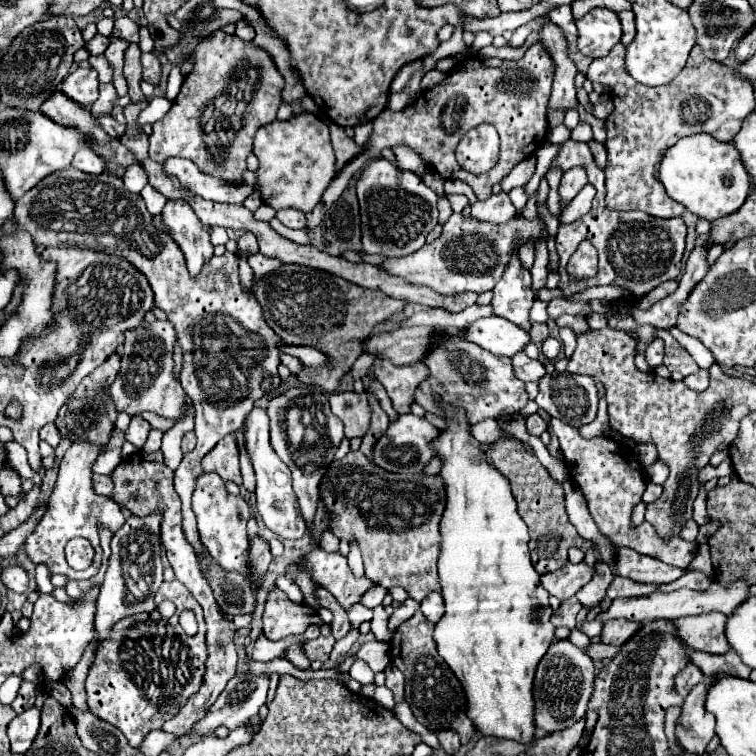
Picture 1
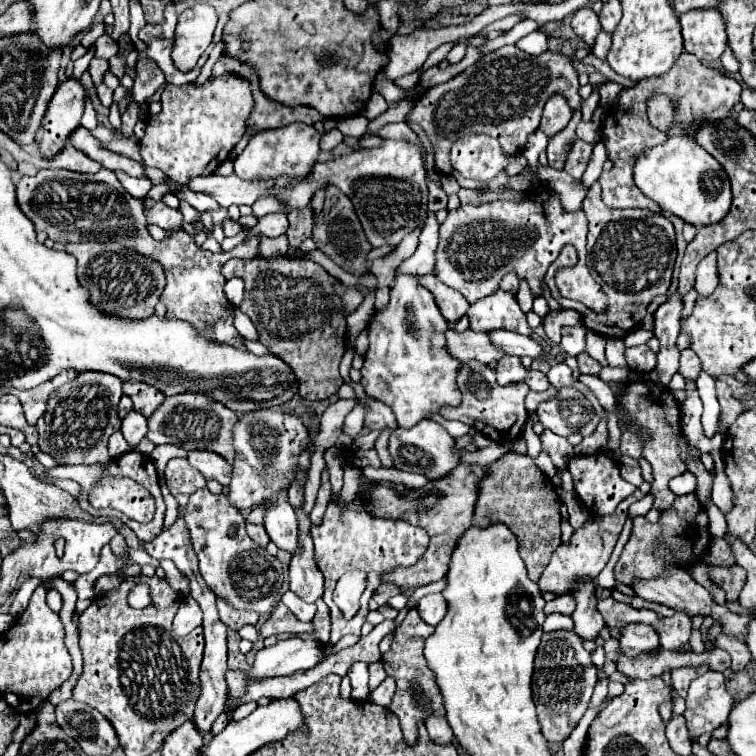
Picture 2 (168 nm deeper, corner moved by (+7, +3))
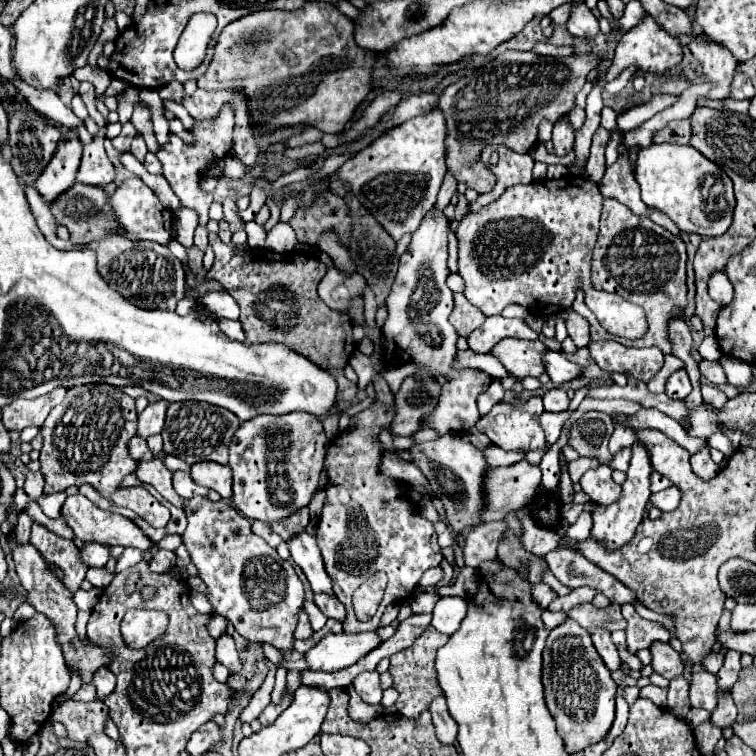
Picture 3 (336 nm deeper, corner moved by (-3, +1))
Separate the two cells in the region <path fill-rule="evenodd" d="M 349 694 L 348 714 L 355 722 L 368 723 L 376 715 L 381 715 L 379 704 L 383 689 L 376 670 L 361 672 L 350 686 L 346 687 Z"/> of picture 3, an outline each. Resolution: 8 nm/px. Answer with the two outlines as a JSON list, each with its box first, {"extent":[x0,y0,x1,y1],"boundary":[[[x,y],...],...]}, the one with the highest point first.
[{"extent":[351,670,383,705],"boundary":[[[376,670],[361,672],[354,678],[351,686],[354,686],[354,689],[356,689],[356,692],[358,692],[364,702],[372,705],[381,703],[383,689],[381,688],[379,674]]]},{"extent":[346,686,382,723],"boundary":[[[347,686],[346,691],[349,694],[347,711],[355,722],[368,723],[372,718],[376,718],[376,715],[381,715],[382,711],[379,710],[379,705],[364,702],[354,686]]]}]

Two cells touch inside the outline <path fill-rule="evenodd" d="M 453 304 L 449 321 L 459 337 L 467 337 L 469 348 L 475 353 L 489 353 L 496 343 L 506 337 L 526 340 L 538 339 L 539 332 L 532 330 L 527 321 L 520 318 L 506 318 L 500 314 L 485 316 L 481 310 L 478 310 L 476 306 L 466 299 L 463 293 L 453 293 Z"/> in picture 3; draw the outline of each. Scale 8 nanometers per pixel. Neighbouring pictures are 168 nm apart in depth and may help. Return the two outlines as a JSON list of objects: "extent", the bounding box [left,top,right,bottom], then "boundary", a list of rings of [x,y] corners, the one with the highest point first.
[{"extent":[449,293,485,337],"boundary":[[[453,293],[453,310],[449,321],[459,337],[467,337],[484,323],[485,315],[466,299],[463,293]]]},{"extent":[467,314,539,353],"boundary":[[[497,314],[485,316],[482,326],[473,330],[467,339],[473,352],[489,353],[496,343],[506,337],[537,340],[538,336],[539,332],[532,330],[527,321]]]}]

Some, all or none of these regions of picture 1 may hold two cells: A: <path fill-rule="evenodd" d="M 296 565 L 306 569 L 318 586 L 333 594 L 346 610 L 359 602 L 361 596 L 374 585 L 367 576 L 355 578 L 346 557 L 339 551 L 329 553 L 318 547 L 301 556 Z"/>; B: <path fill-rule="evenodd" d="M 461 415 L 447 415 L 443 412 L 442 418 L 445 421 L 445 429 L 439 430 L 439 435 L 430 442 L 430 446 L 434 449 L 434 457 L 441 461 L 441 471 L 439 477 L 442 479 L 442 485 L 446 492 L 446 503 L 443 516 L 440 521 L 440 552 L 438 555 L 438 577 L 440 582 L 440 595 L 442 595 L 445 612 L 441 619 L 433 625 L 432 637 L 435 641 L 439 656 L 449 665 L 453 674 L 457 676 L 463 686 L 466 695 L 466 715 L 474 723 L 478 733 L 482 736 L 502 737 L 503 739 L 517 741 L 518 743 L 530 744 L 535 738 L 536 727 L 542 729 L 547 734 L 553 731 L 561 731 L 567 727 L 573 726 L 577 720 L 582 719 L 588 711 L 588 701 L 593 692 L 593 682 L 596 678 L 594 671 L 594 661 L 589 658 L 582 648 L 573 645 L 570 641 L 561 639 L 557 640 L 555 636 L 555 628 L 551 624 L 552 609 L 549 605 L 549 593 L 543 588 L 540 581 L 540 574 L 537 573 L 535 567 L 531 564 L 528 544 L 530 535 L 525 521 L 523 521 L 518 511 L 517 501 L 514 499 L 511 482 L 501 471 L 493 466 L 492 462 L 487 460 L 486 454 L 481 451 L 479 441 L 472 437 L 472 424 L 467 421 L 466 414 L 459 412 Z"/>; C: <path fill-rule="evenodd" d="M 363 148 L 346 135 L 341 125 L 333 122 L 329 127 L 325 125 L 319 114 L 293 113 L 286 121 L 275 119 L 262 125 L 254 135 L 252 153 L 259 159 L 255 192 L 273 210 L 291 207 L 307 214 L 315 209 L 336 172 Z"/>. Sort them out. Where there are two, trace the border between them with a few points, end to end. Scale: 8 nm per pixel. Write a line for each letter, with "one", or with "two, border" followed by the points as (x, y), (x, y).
A: one
B: two, border (555, 638), (536, 664), (533, 676), (531, 693), (533, 700), (533, 722), (536, 726)
C: two, border (330, 126), (329, 139), (334, 152), (335, 168), (337, 170)

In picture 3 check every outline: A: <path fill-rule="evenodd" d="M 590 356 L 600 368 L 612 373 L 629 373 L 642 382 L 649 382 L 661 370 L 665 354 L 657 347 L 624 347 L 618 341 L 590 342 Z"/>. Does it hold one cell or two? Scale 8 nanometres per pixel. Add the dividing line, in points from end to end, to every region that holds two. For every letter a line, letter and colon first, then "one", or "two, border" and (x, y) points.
A: one

